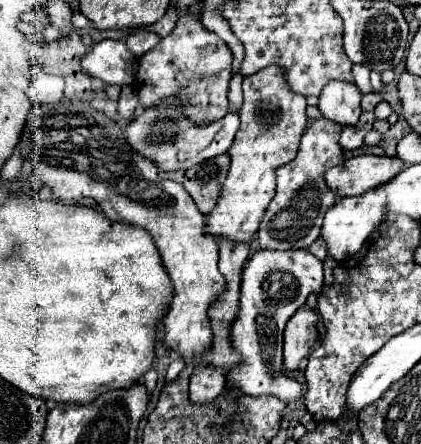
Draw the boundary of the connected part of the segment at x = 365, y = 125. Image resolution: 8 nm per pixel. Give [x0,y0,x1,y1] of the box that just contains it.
[339,112,371,150]

